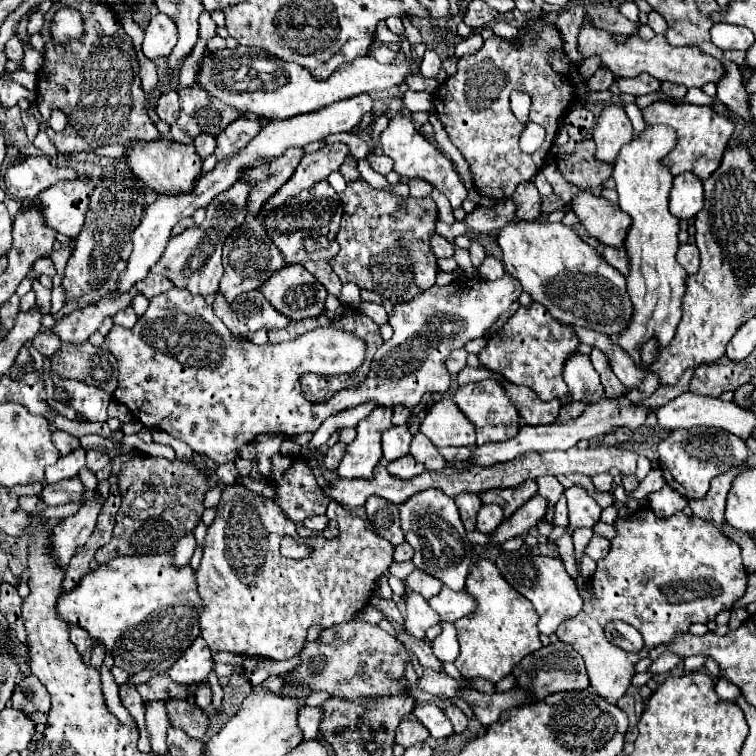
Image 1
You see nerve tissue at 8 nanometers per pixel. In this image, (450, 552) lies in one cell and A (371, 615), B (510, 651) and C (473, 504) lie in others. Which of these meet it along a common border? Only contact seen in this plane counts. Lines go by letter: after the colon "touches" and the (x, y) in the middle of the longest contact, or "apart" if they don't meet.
A: apart
B: touches (468, 573)
C: touches (459, 515)

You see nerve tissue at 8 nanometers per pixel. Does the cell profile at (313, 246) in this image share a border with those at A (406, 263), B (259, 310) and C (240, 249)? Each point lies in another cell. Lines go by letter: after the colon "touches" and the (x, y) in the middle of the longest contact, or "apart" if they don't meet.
A: touches (339, 228)
B: apart
C: touches (274, 243)

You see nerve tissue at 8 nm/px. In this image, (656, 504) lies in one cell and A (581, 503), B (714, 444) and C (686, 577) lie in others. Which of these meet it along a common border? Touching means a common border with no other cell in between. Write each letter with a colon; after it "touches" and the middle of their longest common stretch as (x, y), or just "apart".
A: apart
B: touches (677, 491)
C: touches (661, 516)

